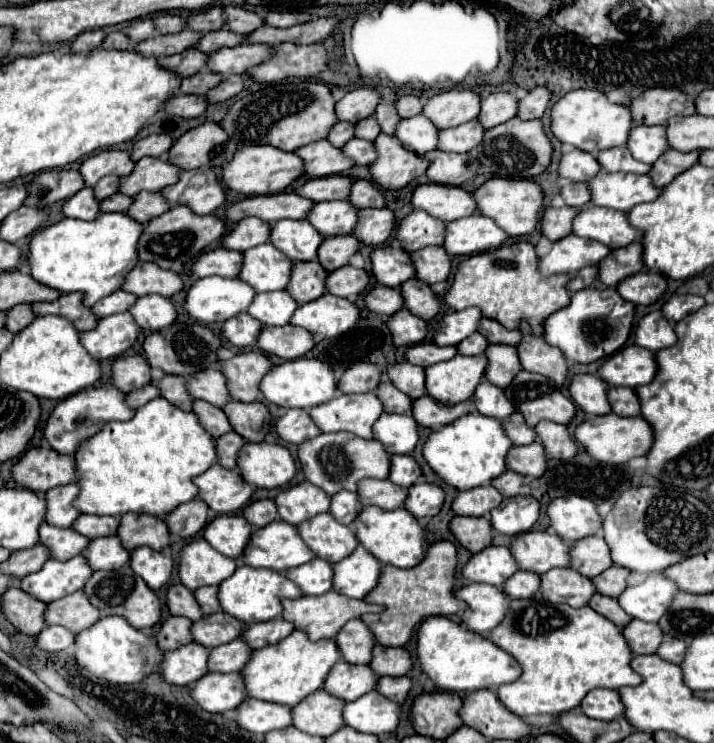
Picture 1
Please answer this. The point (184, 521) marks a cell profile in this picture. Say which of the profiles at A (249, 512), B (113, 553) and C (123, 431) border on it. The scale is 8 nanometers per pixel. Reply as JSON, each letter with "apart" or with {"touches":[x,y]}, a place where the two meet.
{"A":"apart","B":"apart","C":{"touches":[179,505]}}

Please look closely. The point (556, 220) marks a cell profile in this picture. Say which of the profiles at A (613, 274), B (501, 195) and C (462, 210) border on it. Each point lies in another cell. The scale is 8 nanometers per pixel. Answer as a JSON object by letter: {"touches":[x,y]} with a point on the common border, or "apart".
{"A":"apart","B":{"touches":[540,217]},"C":"apart"}

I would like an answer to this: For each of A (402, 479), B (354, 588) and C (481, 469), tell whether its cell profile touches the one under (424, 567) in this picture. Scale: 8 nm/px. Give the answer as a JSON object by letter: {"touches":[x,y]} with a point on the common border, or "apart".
{"A":"apart","B":{"touches":[375,584]},"C":"apart"}

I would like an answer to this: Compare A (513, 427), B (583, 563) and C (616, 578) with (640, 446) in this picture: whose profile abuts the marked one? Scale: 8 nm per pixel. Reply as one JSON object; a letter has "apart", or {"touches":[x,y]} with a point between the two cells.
{"A":"apart","B":"apart","C":"apart"}

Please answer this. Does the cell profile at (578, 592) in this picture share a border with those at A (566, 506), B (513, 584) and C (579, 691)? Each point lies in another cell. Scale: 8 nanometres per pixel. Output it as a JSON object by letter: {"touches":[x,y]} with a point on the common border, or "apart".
{"A":"apart","B":{"touches":[538,585]},"C":{"touches":[562,602]}}

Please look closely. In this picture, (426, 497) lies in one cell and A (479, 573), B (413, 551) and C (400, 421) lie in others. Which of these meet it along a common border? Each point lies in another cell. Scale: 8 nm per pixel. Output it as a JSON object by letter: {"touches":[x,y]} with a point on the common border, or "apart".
{"A":"apart","B":{"touches":[410,515]},"C":"apart"}

